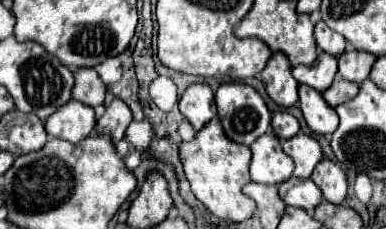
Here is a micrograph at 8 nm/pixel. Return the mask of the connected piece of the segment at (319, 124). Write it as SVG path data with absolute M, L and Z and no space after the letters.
M299 84L299 102L301 112L305 116L307 126L317 134L333 134L339 124L339 116L335 108L331 108L321 92L309 88L307 84Z

